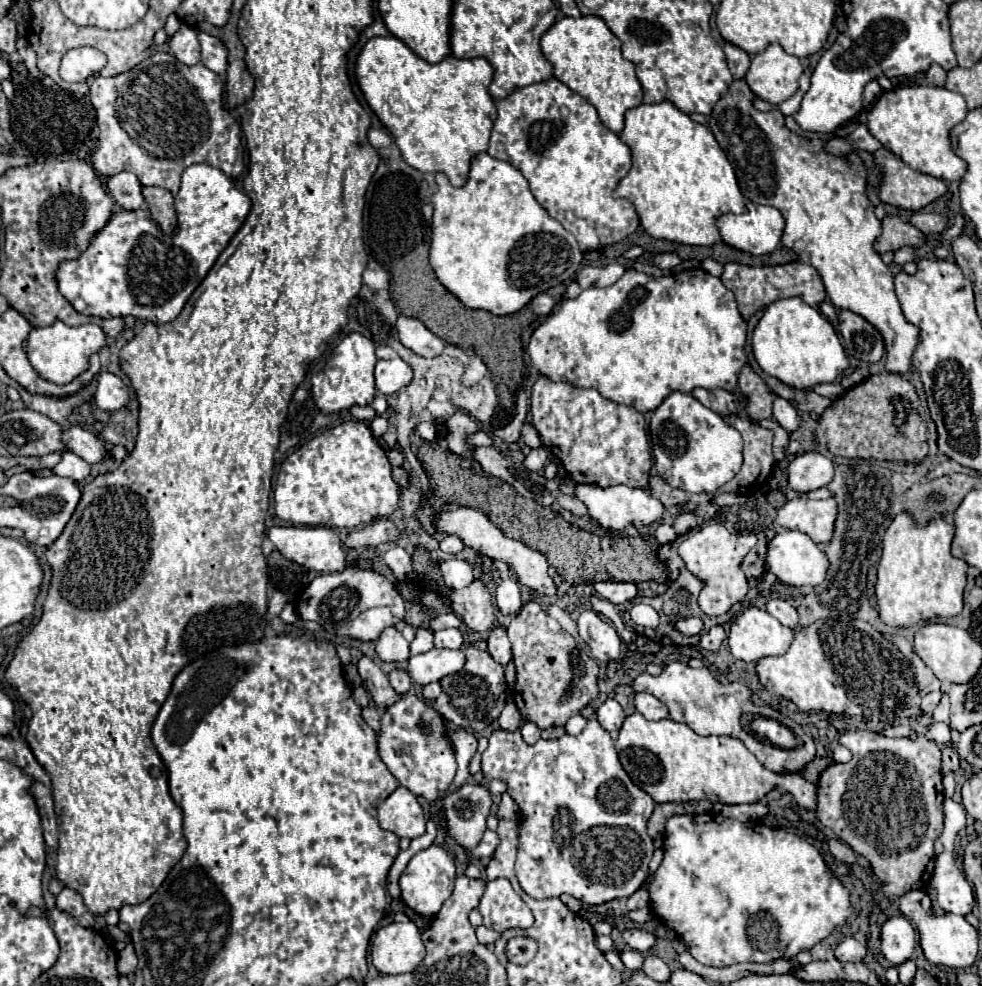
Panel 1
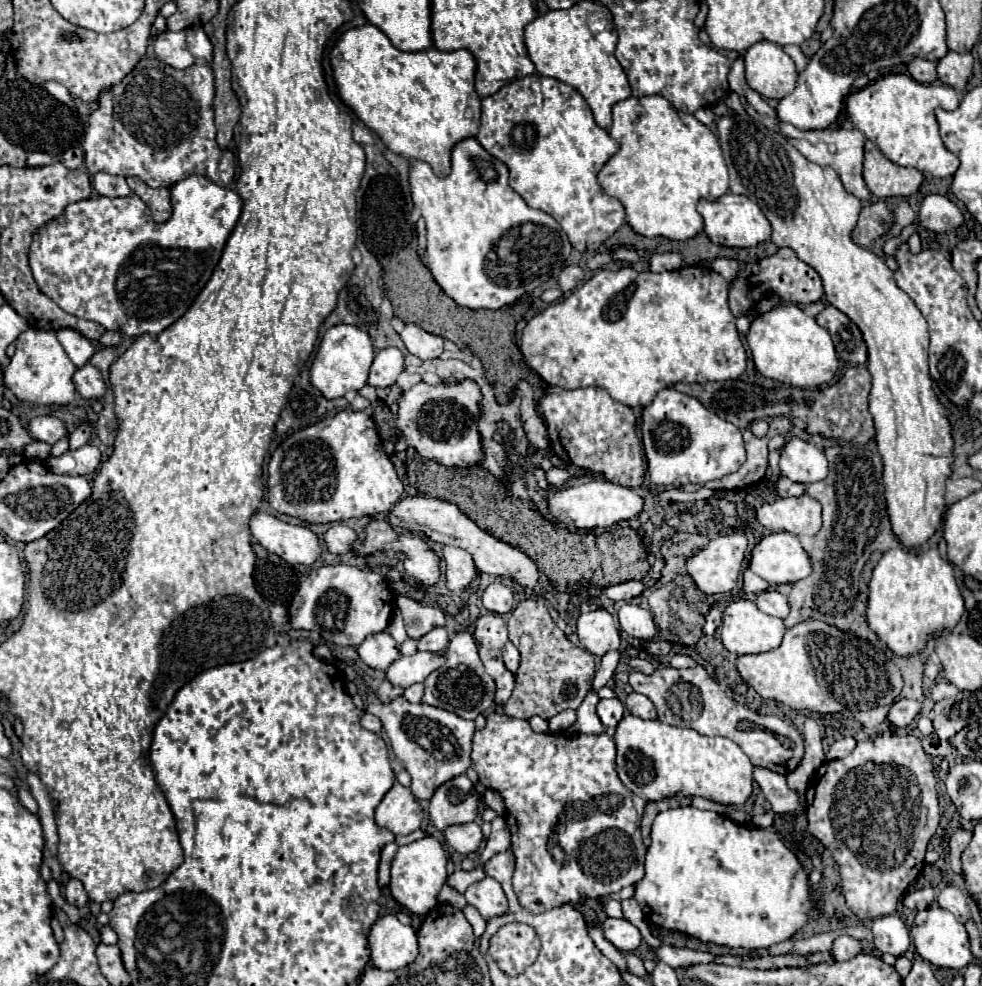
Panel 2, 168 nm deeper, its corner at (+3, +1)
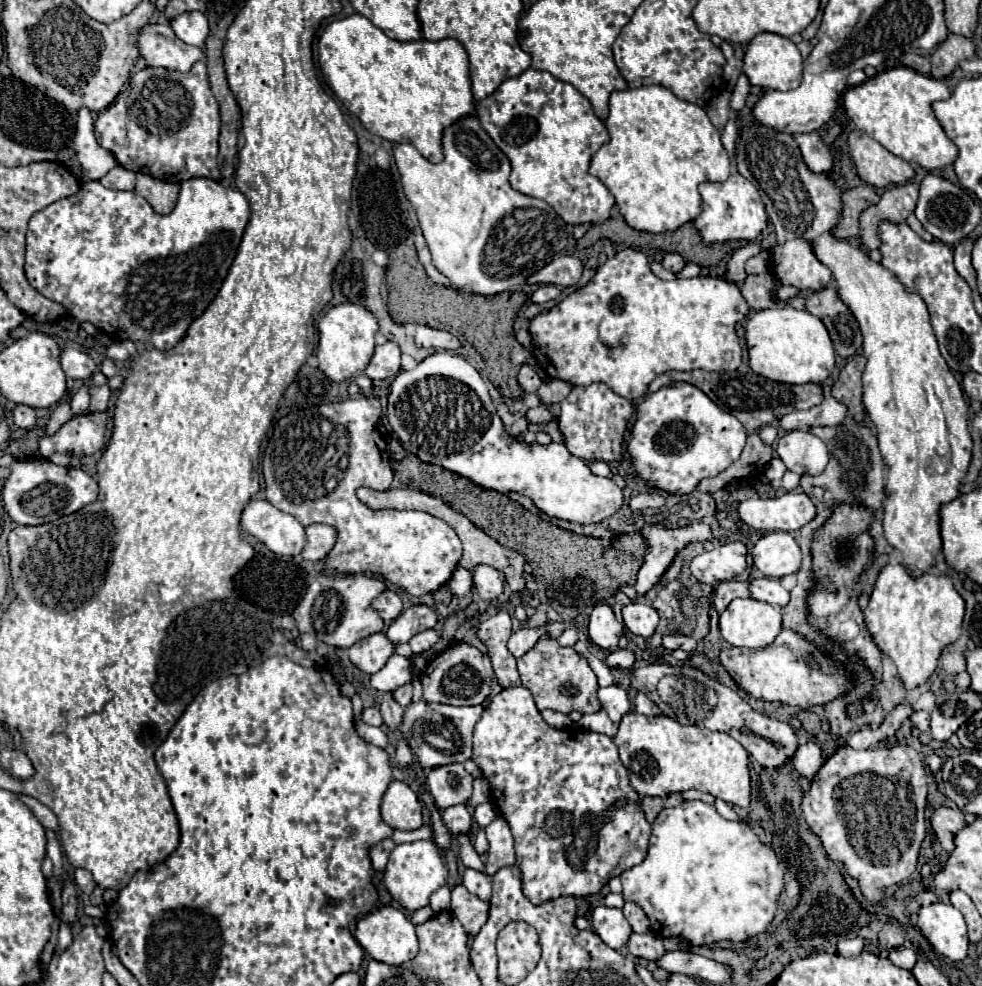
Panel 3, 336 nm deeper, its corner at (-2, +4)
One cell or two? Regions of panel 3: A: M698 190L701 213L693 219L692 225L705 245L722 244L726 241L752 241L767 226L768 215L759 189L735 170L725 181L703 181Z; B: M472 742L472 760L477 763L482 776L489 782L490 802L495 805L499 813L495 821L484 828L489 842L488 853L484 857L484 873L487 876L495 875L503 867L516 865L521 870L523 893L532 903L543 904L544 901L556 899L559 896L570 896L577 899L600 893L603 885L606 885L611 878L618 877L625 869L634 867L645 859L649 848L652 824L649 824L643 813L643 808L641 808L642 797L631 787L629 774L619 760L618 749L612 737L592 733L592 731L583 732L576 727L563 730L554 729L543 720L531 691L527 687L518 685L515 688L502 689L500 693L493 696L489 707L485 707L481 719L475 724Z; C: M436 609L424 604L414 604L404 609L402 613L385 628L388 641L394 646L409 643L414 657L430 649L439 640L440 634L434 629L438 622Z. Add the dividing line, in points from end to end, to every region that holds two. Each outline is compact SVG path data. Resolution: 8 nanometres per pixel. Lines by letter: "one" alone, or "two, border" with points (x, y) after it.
A: one
B: two, border (499, 816), (506, 822), (512, 835), (515, 853), (514, 864)
C: two, border (433, 629), (425, 628), (417, 632), (408, 642)

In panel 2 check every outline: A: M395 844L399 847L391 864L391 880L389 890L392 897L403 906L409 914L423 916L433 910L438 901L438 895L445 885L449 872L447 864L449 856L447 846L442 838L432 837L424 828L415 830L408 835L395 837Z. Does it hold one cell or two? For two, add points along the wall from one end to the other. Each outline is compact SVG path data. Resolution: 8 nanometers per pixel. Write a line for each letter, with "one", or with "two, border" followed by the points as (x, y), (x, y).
A: two, border (427, 835), (413, 841), (399, 847)

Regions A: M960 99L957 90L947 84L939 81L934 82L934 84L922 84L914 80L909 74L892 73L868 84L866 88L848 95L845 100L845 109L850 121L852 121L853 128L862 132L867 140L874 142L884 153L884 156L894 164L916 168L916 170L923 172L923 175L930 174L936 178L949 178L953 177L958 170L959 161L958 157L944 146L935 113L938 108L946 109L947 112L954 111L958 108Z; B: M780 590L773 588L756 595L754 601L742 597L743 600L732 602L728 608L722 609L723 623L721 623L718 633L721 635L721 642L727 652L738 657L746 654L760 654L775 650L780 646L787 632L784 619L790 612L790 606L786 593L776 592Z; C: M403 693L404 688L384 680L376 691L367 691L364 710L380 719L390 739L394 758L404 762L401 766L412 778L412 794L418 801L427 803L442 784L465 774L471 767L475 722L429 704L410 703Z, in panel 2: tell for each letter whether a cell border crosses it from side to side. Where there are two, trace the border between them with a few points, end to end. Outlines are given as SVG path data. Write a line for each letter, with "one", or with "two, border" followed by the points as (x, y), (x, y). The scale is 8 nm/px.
A: one
B: two, border (754, 600), (763, 611), (782, 620)
C: two, border (375, 691), (375, 695), (383, 702), (389, 702), (399, 695), (402, 696)

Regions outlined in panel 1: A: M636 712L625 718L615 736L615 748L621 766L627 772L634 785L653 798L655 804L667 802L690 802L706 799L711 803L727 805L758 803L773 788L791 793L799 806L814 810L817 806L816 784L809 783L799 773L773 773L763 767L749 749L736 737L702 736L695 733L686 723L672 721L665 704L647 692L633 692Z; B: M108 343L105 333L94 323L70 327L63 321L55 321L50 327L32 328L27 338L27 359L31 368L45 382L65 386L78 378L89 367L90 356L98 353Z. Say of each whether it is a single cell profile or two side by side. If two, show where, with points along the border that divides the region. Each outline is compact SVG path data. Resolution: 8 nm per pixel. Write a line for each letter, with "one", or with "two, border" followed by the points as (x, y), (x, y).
A: two, border (636, 712), (653, 720), (668, 718)
B: one

